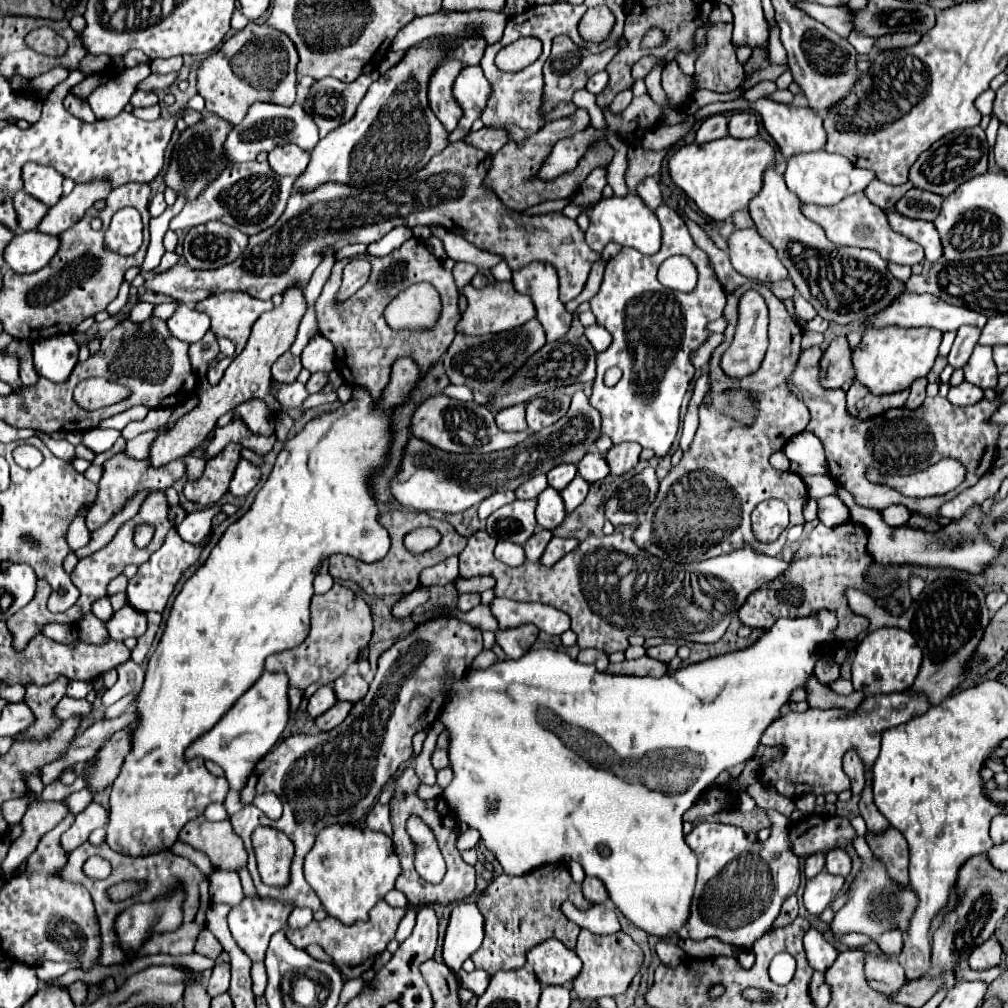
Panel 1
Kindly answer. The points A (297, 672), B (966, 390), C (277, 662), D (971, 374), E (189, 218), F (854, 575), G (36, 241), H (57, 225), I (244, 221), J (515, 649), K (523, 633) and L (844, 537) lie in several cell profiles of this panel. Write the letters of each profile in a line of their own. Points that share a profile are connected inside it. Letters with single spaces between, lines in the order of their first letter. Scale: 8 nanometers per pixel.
A C
B
D
E I
F L
G
H
J K

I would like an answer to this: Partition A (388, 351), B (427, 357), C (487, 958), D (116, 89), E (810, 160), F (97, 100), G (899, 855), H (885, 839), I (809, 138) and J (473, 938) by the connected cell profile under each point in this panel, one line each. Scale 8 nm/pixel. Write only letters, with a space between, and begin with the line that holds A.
A B
C
D F
E
G H
I
J

